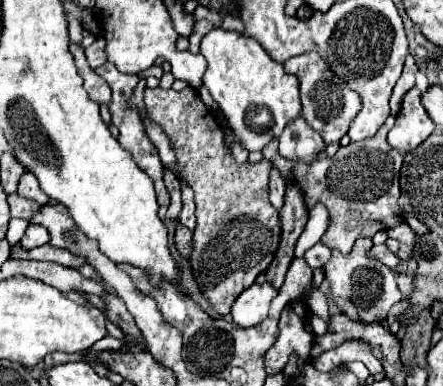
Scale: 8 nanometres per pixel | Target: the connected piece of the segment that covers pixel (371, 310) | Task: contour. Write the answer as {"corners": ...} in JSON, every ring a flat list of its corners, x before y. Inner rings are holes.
{"corners":[[363,237,363,239,355,241,351,253,347,253,347,255,343,255,341,251,335,249,331,259,323,267,325,279,331,283,331,293,333,293,335,305,341,309,341,313,345,313,347,317,361,321,361,323,379,323,379,319,387,319,391,307,403,299,401,291,397,289,393,271,389,267,385,267,383,263,377,263,377,261,365,257,365,251,369,251,371,245,373,245,371,239]]}

